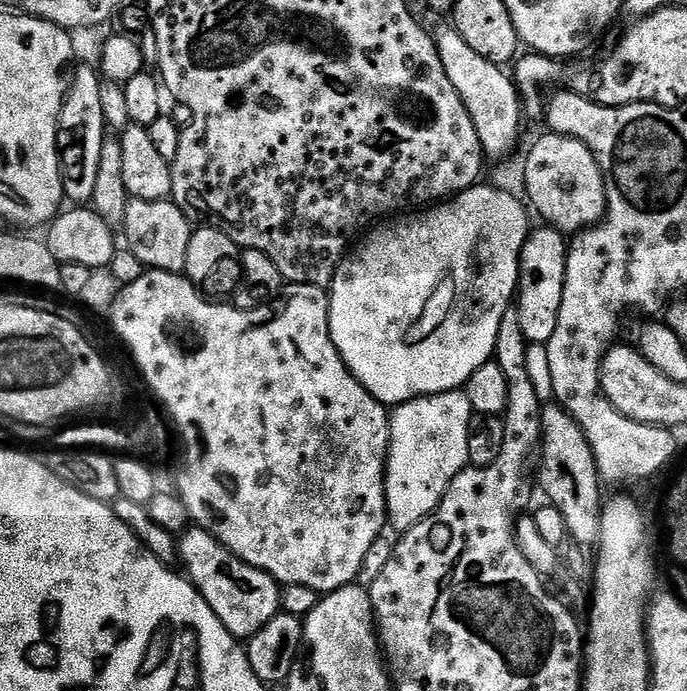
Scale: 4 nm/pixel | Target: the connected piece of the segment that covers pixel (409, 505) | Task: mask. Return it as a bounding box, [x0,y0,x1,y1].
[384,390,473,534]

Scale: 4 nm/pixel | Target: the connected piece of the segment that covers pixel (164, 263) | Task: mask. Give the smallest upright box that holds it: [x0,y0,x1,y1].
[122,199,193,273]

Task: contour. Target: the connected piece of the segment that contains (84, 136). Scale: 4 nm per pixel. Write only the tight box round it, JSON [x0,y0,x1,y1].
[58,64,106,180]

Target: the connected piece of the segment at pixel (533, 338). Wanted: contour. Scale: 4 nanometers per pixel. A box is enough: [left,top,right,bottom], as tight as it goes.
[515,226,569,345]

